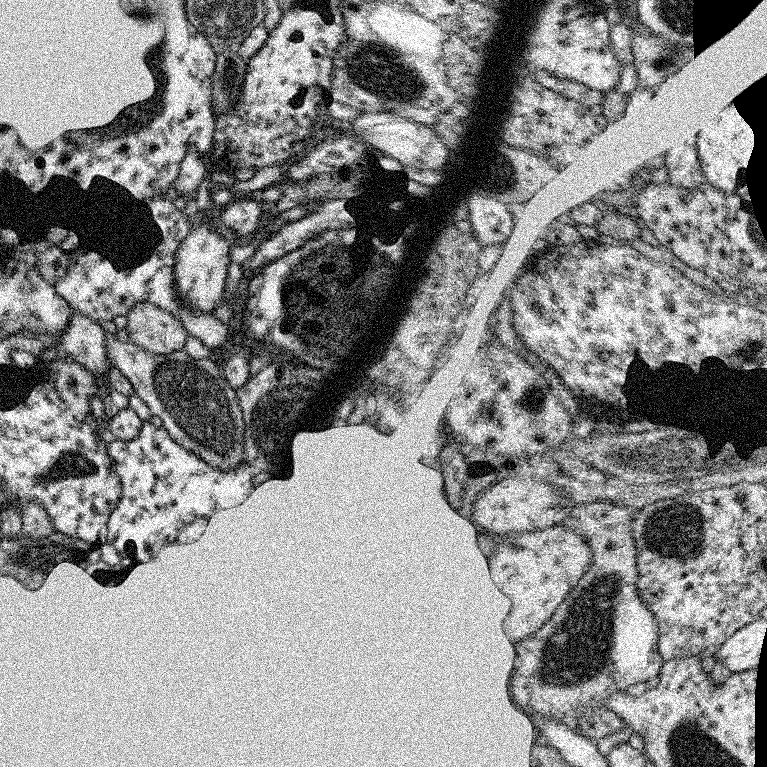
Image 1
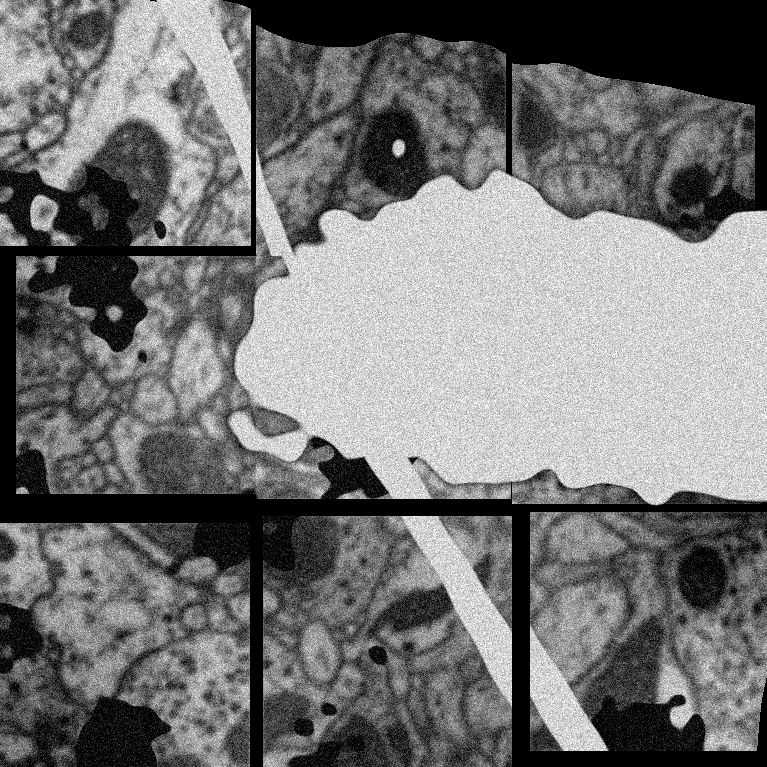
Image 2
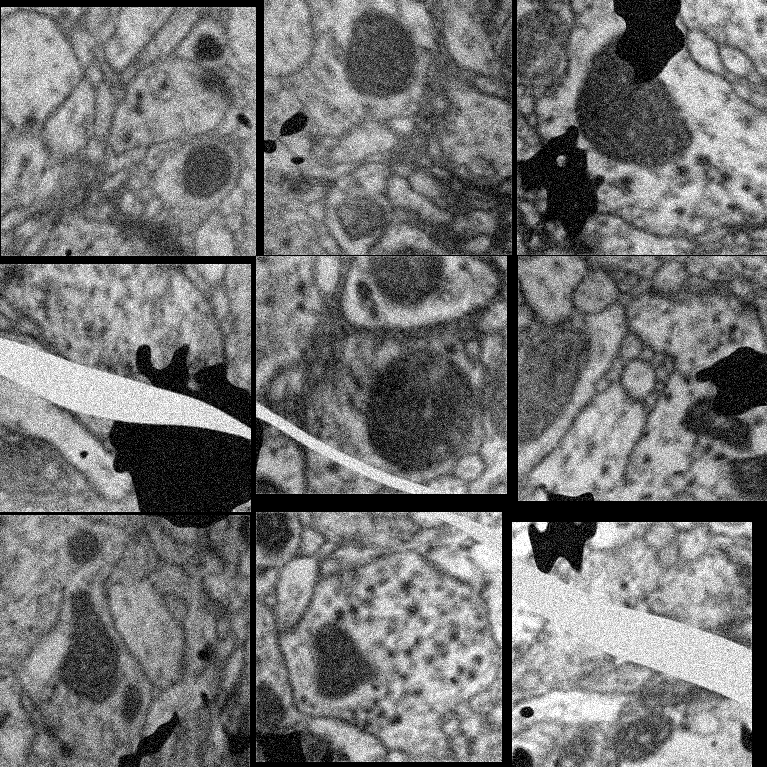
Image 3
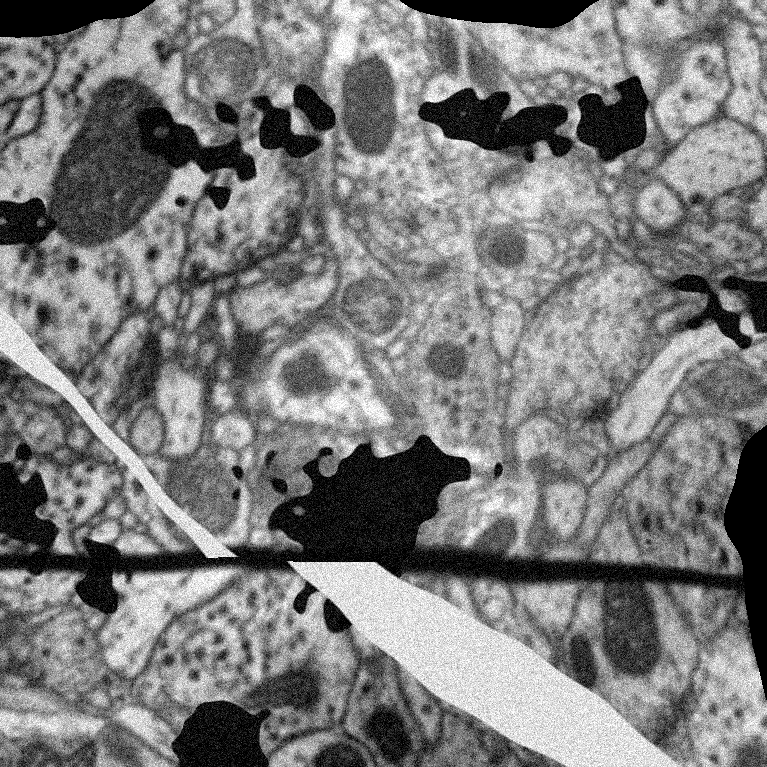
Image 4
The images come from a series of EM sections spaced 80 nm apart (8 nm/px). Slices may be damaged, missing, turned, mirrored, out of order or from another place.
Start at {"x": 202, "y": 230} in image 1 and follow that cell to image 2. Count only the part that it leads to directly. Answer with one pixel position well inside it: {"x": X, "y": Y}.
{"x": 195, "y": 368}

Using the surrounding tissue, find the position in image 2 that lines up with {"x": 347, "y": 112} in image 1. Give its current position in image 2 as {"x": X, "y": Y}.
{"x": 347, "y": 201}

